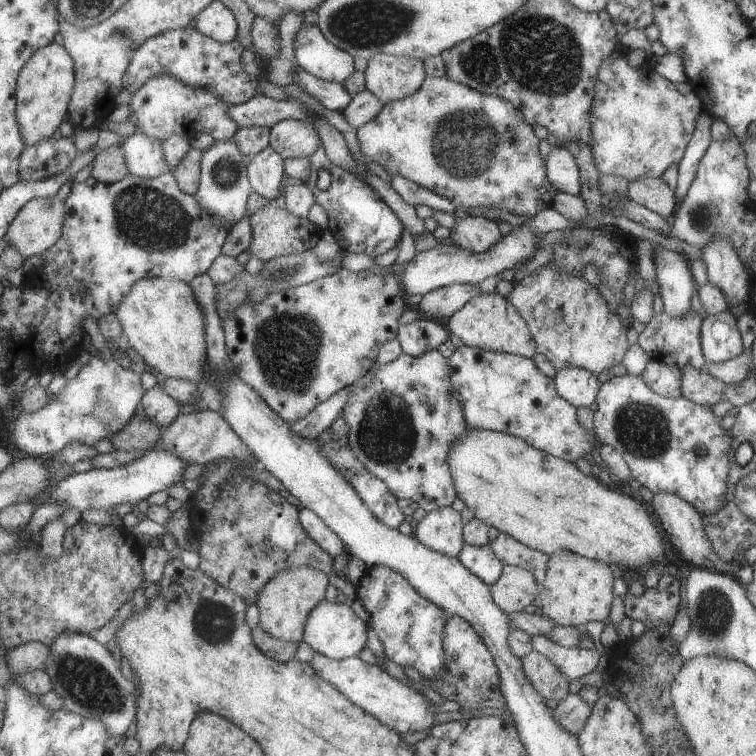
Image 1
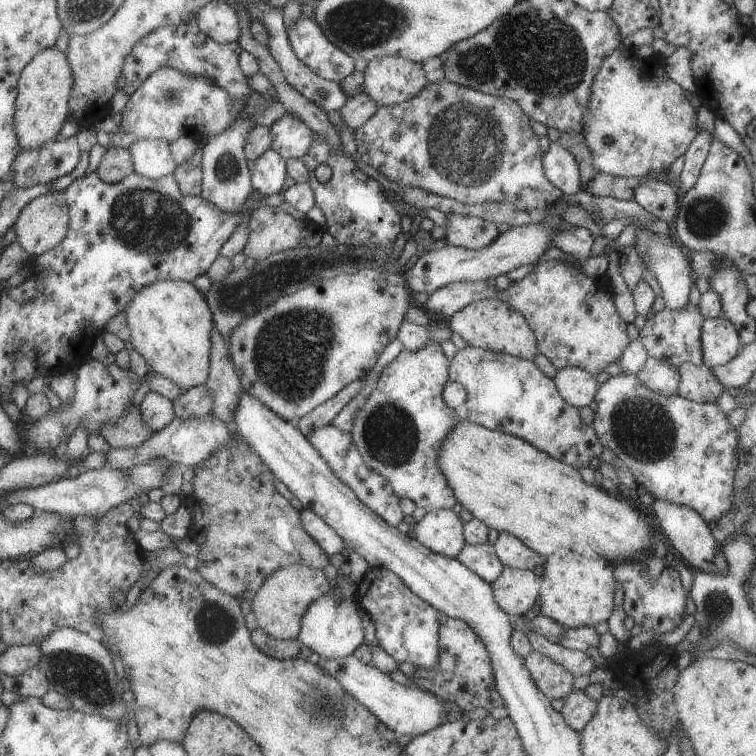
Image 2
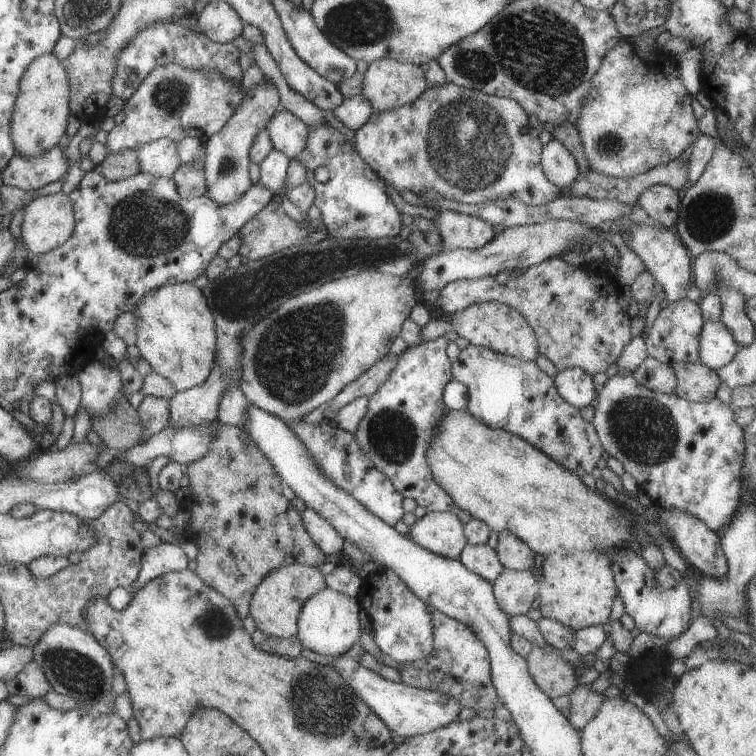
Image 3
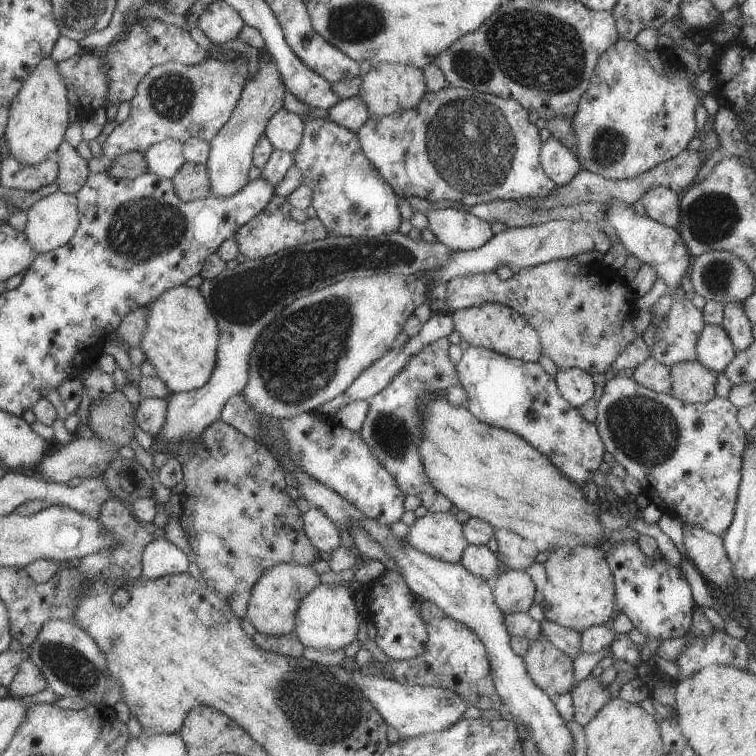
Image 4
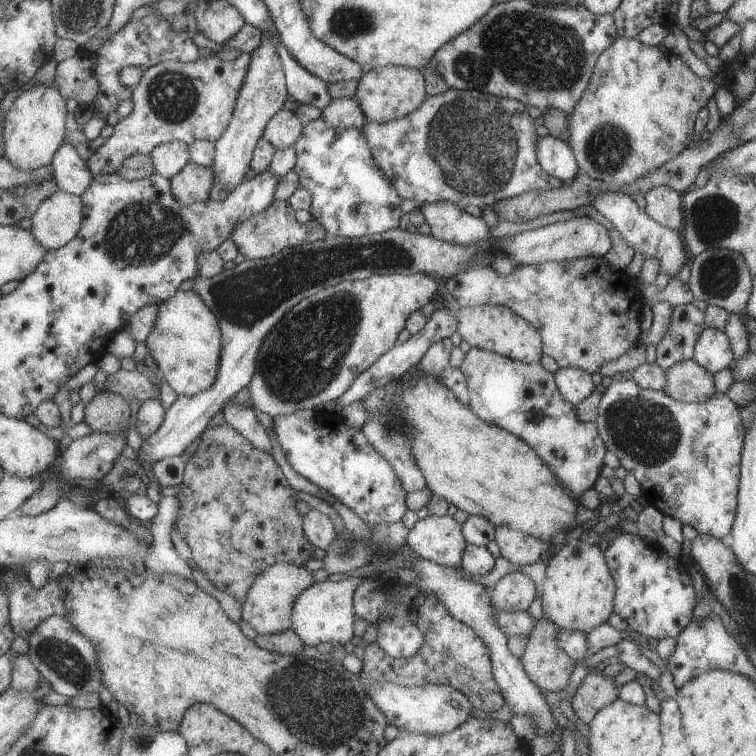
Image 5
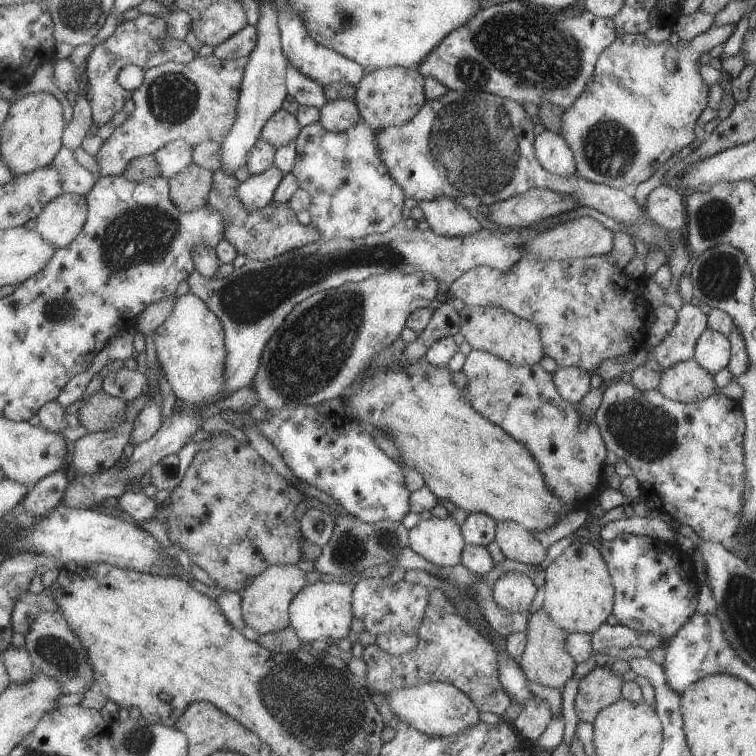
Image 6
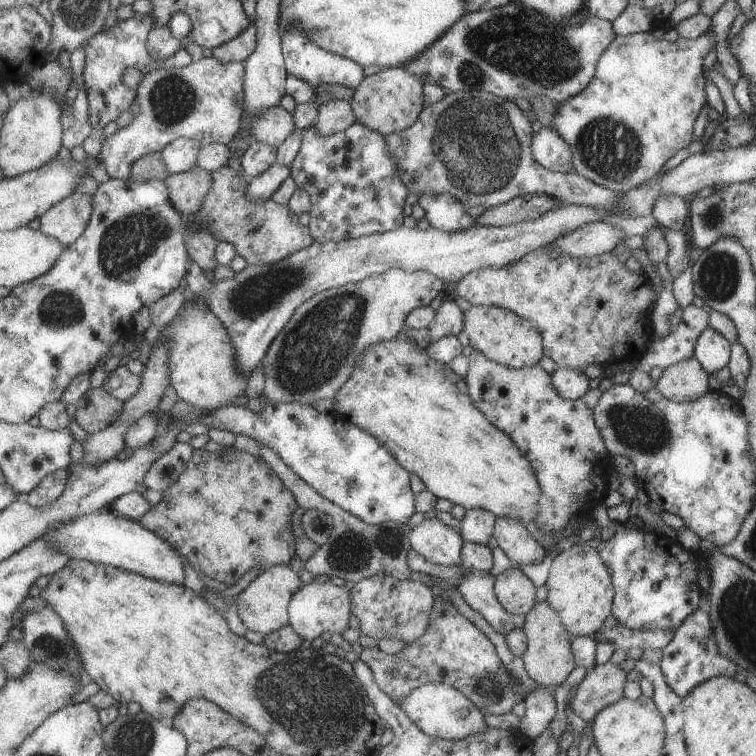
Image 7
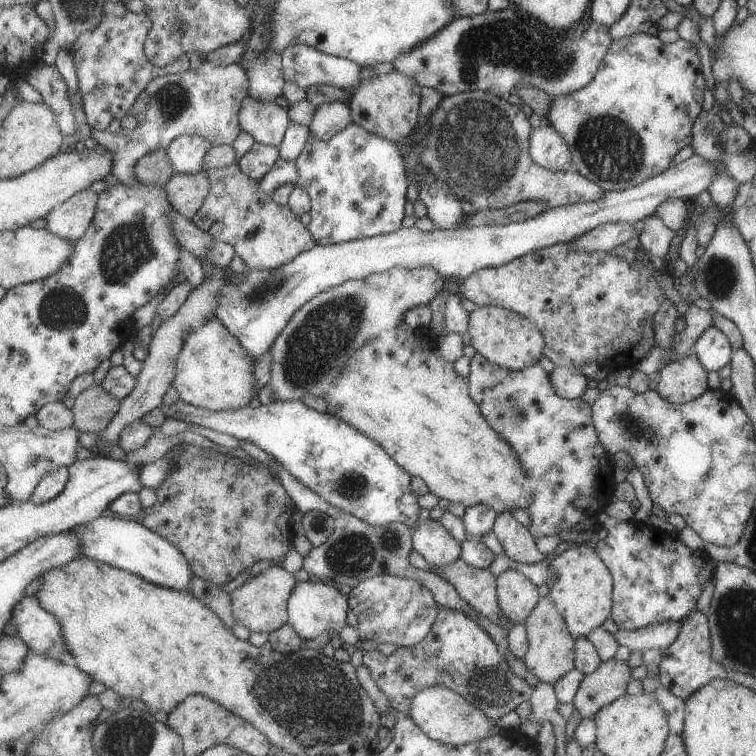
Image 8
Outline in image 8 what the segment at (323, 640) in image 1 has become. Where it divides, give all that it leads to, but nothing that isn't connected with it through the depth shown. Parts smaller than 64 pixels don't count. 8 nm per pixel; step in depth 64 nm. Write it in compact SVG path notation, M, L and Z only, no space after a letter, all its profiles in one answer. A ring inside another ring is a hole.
M297 581L286 602L288 623L295 629L295 632L303 640L313 640L319 634L334 631L338 632L346 624L346 612L349 610L347 597L338 592L338 588L333 583L327 581Z

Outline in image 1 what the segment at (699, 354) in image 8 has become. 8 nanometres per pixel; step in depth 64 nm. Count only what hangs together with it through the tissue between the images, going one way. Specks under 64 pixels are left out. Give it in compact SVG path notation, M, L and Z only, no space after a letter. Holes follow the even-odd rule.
M729 310L703 317L700 323L700 348L705 363L721 363L743 352L741 336Z

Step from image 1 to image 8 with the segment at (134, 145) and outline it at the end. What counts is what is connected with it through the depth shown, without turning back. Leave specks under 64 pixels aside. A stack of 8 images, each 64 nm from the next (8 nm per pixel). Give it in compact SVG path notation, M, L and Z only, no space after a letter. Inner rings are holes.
M182 134L166 146L175 173L194 173L204 168L204 156L211 144L200 136Z

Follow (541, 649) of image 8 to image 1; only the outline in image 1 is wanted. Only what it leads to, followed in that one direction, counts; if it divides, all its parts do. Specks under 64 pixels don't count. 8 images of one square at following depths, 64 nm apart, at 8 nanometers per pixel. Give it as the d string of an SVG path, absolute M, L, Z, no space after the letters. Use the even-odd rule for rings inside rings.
M536 651L529 652L521 657L521 670L525 680L533 686L533 690L543 698L563 700L568 696L568 680L558 672L551 662Z

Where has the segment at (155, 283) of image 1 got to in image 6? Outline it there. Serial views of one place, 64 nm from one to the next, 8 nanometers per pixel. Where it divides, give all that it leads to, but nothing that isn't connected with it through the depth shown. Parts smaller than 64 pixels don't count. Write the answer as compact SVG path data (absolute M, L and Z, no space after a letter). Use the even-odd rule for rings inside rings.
M187 292L175 296L171 314L153 331L156 359L165 381L177 399L187 404L207 404L225 398L225 348L223 330L217 316L205 304Z

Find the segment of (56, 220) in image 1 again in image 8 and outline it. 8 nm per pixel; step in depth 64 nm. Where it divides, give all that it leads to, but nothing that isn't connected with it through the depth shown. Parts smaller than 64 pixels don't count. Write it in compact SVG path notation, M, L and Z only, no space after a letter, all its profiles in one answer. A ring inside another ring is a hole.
M91 189L75 193L45 216L45 230L62 239L76 241L89 228L96 213L97 194Z

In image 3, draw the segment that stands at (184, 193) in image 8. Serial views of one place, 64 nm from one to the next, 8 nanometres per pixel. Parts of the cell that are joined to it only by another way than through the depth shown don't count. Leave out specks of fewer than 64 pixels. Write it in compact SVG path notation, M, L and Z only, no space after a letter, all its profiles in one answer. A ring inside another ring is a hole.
M202 160L179 163L177 170L170 177L175 183L181 198L195 198L206 194L204 166Z

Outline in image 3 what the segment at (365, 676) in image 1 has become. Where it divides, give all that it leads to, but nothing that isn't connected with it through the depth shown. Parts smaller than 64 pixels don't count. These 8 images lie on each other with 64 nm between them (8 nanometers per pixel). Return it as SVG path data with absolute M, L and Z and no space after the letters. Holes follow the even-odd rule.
M342 655L331 666L343 677L343 680L355 691L355 694L383 721L392 733L412 737L443 728L457 720L462 706L452 696L434 691L407 686L382 678L378 674L359 665L357 659Z

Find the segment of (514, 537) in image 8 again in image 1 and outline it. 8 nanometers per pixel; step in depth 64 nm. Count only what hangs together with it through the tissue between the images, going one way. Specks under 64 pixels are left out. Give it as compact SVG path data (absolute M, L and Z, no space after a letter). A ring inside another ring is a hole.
M498 533L489 545L501 565L514 565L527 570L535 578L536 584L541 585L549 555L528 548L505 533Z

